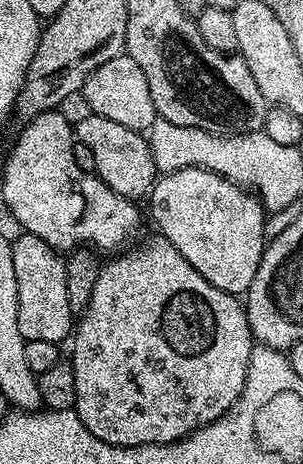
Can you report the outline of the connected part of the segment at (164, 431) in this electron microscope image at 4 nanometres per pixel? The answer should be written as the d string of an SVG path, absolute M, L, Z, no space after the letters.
M158 233L152 235L152 239L145 240L146 238L144 238L142 241L136 242L126 253L119 253L108 258L111 260L100 266L97 286L93 288L93 301L89 301L87 310L83 312L73 331L75 352L69 356L73 378L77 381L77 401L73 410L81 417L85 429L89 429L89 433L93 433L93 437L101 437L101 441L114 447L176 443L179 439L192 435L197 429L217 421L222 415L226 415L227 411L241 397L247 380L247 370L251 364L253 340L247 320L246 306L236 296L217 289L217 285L209 285L209 281L205 281L205 277L201 277L201 273L197 273L197 269L193 269L193 265L189 265L189 261L185 261L185 257L181 257L181 253L177 253L177 249L173 249L169 240L164 239Z

